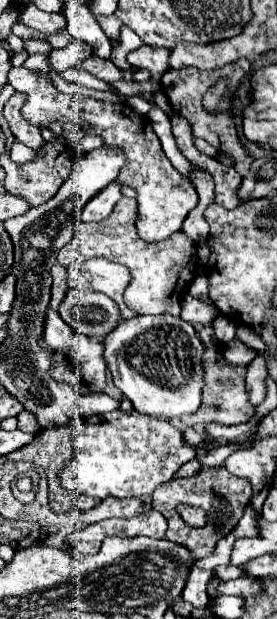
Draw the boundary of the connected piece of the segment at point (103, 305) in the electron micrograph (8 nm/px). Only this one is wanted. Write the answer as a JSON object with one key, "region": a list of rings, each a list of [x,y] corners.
{"region":[[[78,288],[68,290],[58,308],[58,314],[76,334],[96,332],[106,336],[122,320],[116,302],[106,294]]]}

